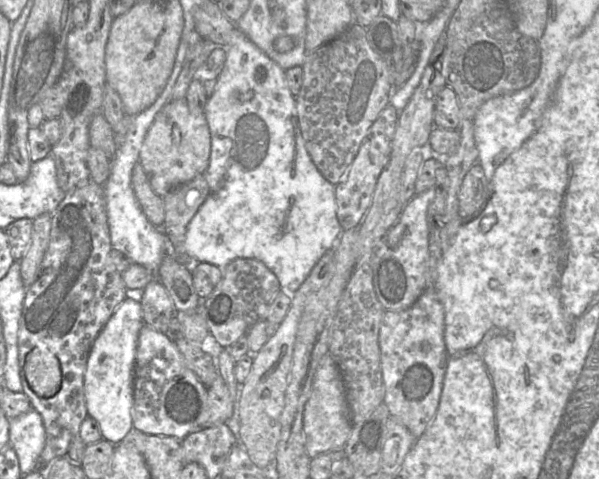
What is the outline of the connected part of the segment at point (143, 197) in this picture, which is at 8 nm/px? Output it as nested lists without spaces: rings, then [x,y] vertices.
[[[140,162],[132,170],[131,184],[140,207],[151,224],[163,227],[165,219],[163,198],[158,196],[149,184]]]

